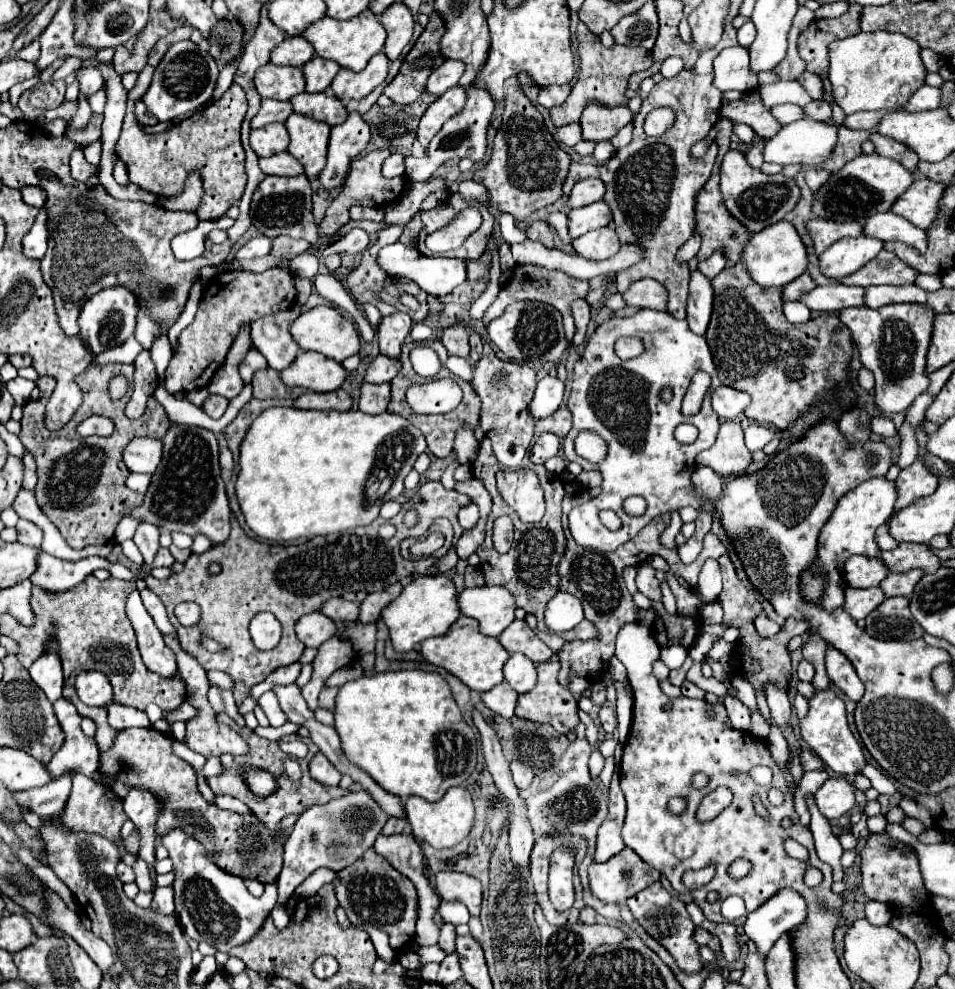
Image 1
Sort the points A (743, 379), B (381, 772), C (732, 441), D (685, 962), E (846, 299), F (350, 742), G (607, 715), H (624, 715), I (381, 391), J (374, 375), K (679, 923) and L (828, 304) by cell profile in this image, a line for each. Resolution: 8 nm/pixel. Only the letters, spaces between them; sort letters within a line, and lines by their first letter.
A
B F
C
D K
E L
G
H
I
J

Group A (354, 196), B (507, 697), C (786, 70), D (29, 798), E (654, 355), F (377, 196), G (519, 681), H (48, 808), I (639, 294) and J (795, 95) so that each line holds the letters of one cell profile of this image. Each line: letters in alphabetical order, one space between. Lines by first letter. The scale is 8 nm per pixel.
A F
B
C
D H
E
G
I
J

